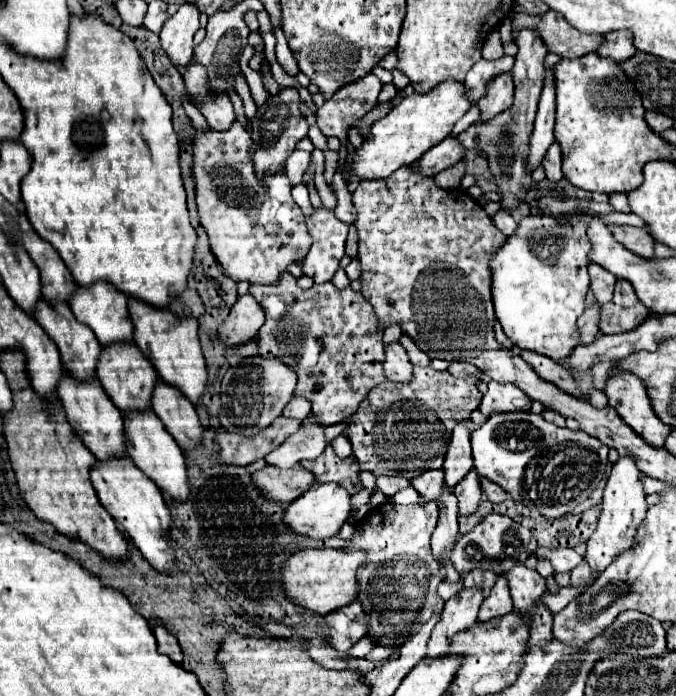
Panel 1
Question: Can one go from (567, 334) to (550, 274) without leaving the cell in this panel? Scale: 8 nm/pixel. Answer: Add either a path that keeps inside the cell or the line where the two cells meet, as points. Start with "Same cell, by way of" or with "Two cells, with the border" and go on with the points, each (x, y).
Same cell, by way of (555, 318)

